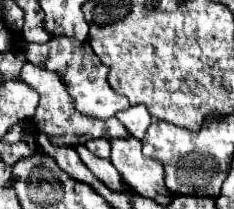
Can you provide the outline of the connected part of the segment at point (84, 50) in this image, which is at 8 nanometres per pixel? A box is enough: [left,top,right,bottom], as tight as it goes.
[26,37,130,119]

